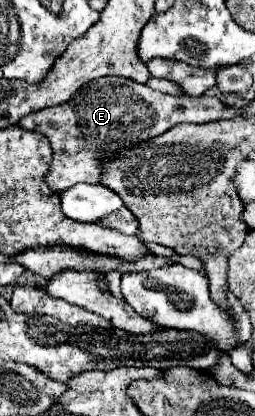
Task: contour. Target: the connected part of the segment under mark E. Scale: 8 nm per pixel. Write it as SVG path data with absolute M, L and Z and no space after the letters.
M105 76L95 80L75 94L75 100L59 104L55 108L43 108L31 112L19 120L19 126L25 130L41 132L49 138L53 148L53 160L45 174L45 182L53 192L63 192L79 182L101 184L101 164L113 160L125 150L147 142L179 122L213 122L213 120L231 120L239 116L235 108L211 96L169 96L157 90L151 90L147 84L137 84L119 76Z

